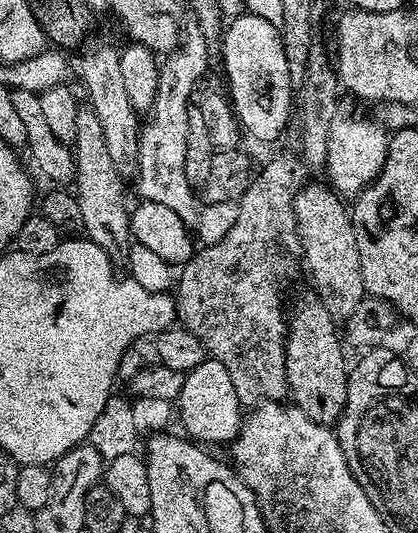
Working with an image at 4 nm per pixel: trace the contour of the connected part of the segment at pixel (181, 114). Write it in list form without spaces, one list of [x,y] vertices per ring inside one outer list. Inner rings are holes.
[[[196,27],[186,28],[177,48],[164,58],[160,66],[157,100],[151,110],[153,118],[144,122],[137,152],[135,182],[137,181],[138,191],[142,193],[140,196],[144,200],[173,208],[188,227],[196,226],[199,212],[198,194],[185,174],[191,112],[189,96],[192,95],[197,80],[209,69],[209,53],[211,46],[205,42]]]

